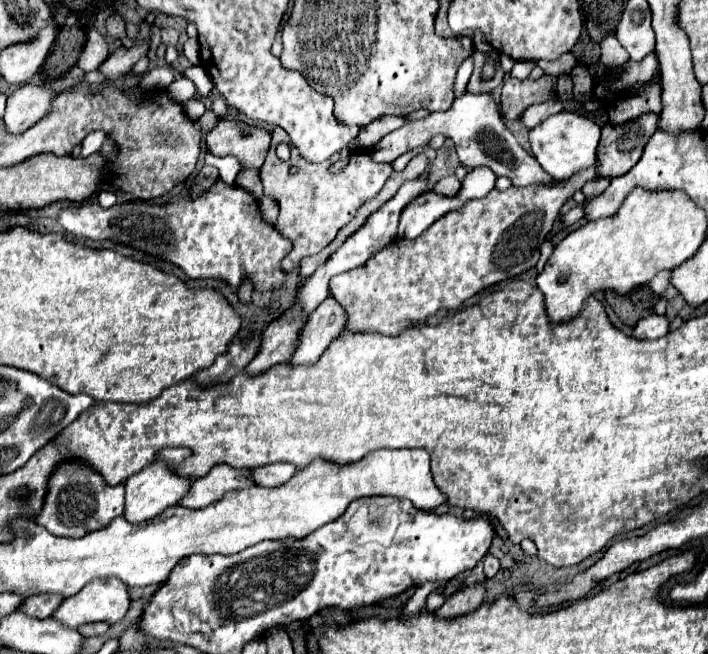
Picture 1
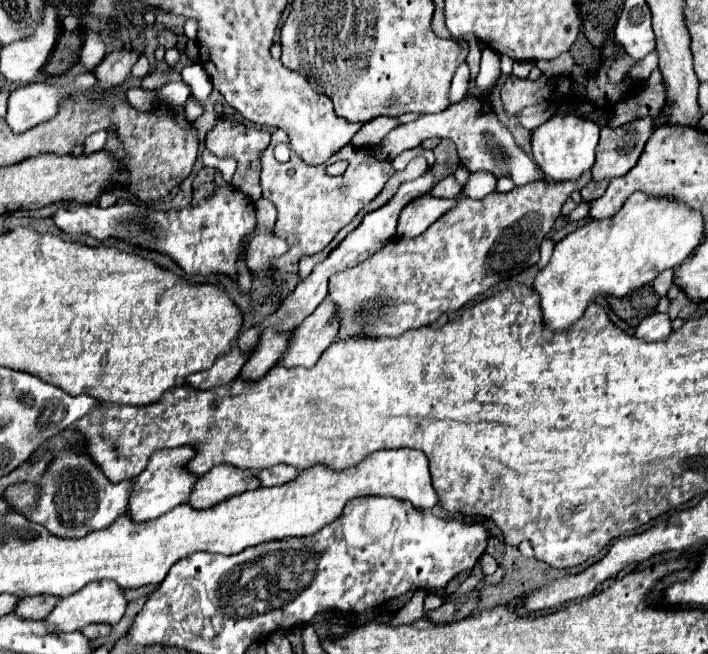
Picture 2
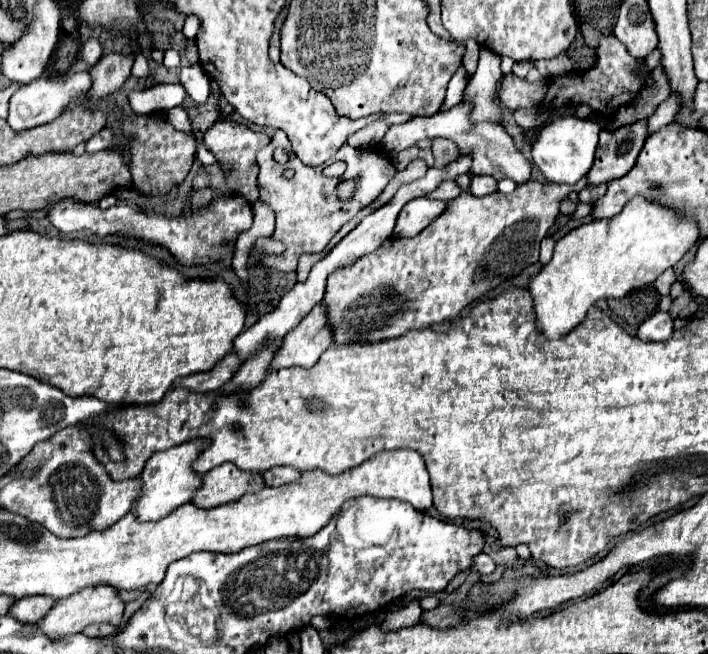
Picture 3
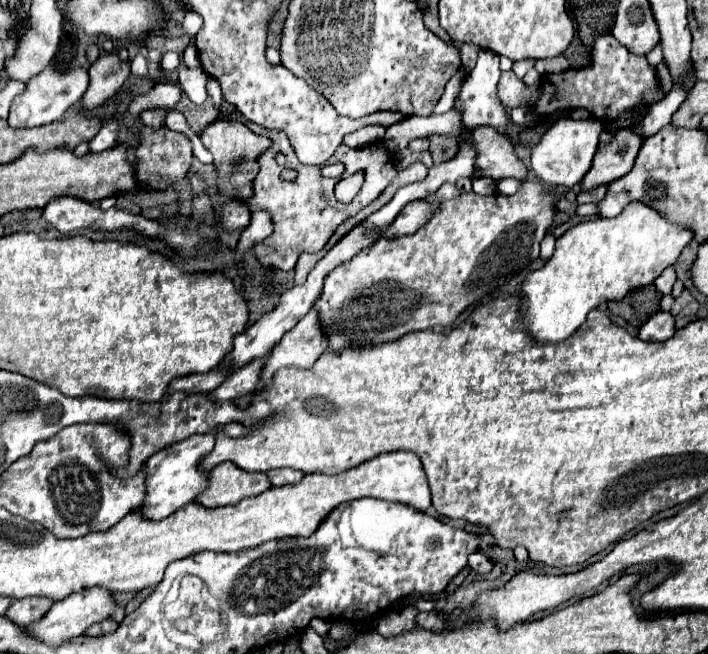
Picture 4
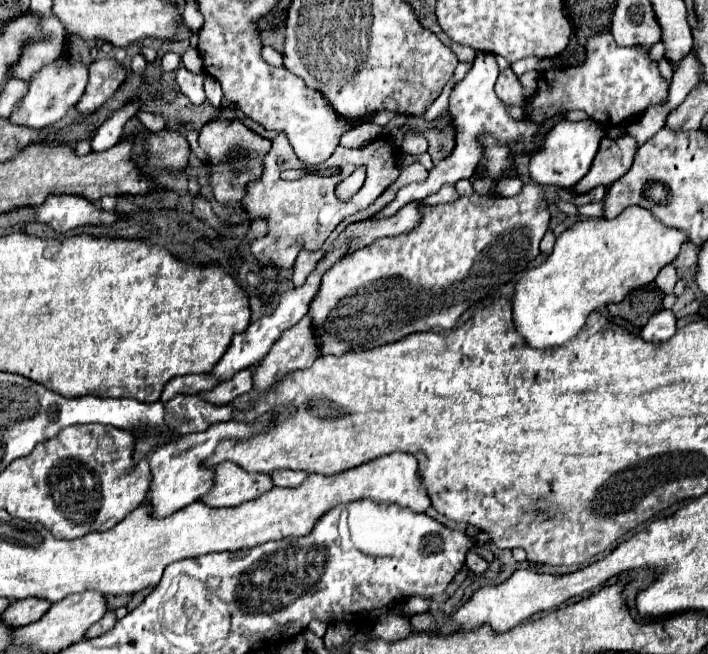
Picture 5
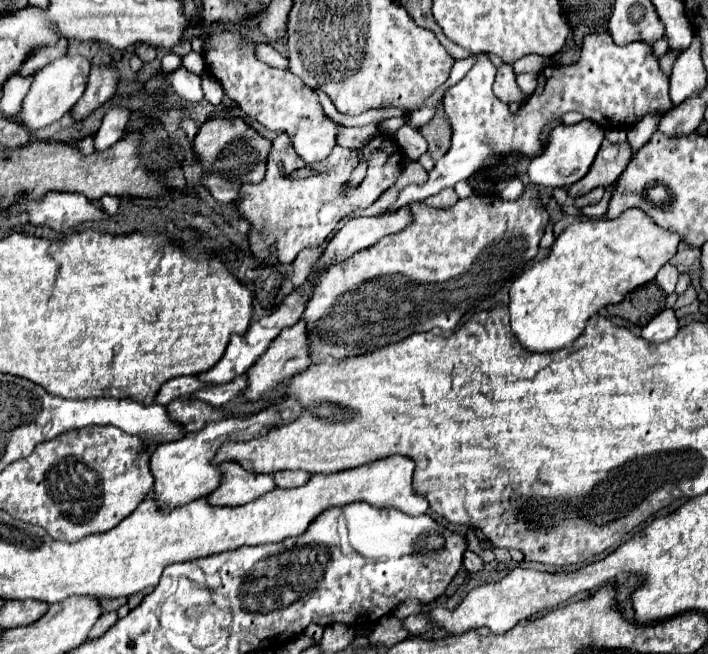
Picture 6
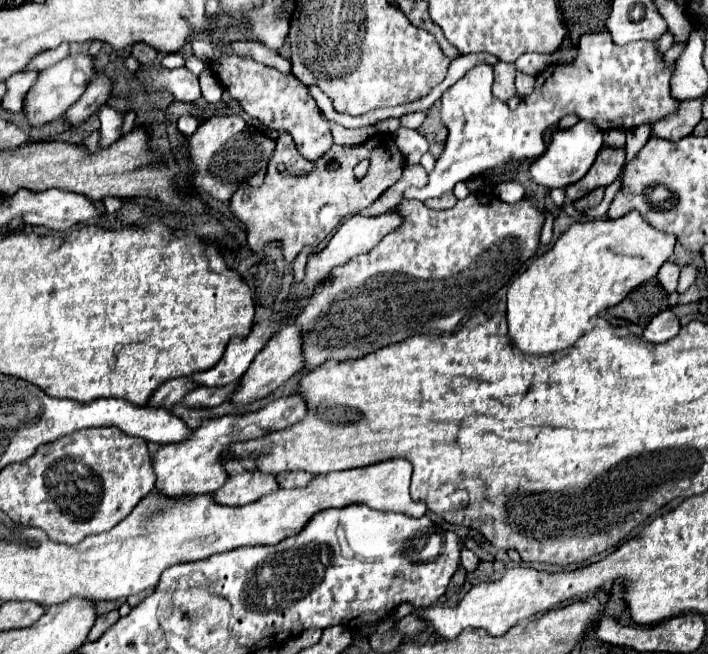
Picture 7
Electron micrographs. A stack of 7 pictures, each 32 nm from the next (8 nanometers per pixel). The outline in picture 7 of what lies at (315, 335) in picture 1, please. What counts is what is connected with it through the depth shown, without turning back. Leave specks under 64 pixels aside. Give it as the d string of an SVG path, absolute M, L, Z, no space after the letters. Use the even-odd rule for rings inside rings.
M288 324L284 326L268 344L266 348L254 358L248 372L242 376L242 384L238 386L236 394L230 398L234 404L250 404L256 400L264 400L270 396L282 382L292 378L294 374L304 370L304 354L302 354L302 332L300 326Z

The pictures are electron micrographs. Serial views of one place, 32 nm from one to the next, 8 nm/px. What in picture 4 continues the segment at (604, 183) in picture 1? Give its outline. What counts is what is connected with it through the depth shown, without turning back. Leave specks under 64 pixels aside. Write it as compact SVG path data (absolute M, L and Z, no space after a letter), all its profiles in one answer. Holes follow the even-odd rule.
M598 186L598 188L592 188L592 190L584 190L578 194L578 204L586 204L586 202L600 202L606 194L606 186Z

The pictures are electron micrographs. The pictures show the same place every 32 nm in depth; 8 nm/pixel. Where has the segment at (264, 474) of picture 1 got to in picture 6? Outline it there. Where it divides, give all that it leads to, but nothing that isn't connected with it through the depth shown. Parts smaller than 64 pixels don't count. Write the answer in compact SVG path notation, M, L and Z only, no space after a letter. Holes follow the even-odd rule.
M282 470L282 472L276 472L274 474L274 480L276 480L276 486L280 488L296 488L296 486L302 486L306 480L310 478L308 472L302 472L302 470Z

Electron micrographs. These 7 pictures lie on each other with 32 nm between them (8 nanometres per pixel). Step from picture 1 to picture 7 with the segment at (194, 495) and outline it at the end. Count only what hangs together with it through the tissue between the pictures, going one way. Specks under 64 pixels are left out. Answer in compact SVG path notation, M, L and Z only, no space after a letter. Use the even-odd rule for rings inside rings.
M230 458L226 460L224 470L228 470L228 480L224 488L218 488L218 492L212 494L212 500L224 506L244 506L280 488L274 474L260 472L252 458Z

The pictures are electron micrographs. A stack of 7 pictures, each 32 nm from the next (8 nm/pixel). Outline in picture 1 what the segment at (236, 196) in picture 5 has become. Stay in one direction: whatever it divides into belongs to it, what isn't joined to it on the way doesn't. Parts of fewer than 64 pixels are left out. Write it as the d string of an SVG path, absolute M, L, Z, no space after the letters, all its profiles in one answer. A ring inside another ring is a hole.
M222 118L216 128L208 132L206 144L214 156L232 154L246 164L246 170L238 176L238 184L244 184L248 192L256 190L254 182L258 182L260 166L270 148L270 134L264 128Z

